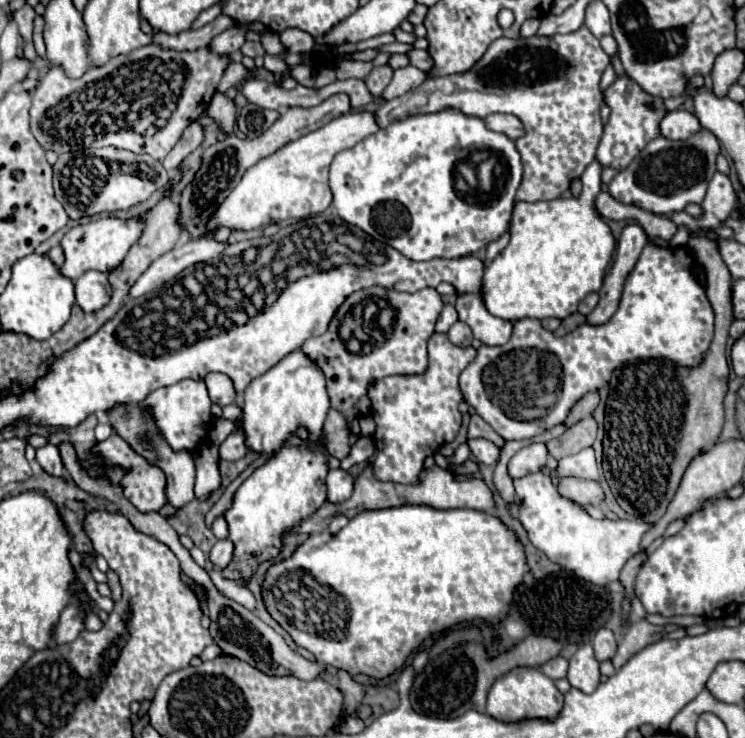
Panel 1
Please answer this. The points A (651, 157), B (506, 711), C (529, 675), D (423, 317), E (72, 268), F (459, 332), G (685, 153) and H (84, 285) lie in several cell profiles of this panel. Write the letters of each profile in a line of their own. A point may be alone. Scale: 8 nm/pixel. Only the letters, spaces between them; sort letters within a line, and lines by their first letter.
A G
B C
D
E
F
H

